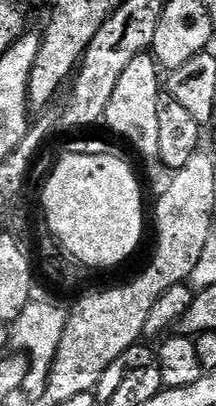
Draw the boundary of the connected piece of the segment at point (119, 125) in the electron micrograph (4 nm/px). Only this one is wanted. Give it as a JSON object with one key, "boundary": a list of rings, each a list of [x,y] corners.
{"boundary":[[[151,54],[134,57],[134,61],[126,65],[126,73],[118,77],[114,97],[110,97],[110,105],[106,105],[102,120],[103,126],[106,125],[114,134],[121,135],[138,154],[153,160],[158,156],[158,109],[162,98],[160,75],[162,76],[161,68]]]}

